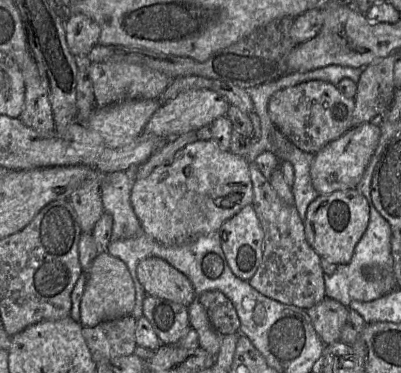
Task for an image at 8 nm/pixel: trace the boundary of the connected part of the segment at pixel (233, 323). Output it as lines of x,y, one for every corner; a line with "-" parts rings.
208,290
197,295
215,331
221,335
239,334
240,320
232,302
218,290

